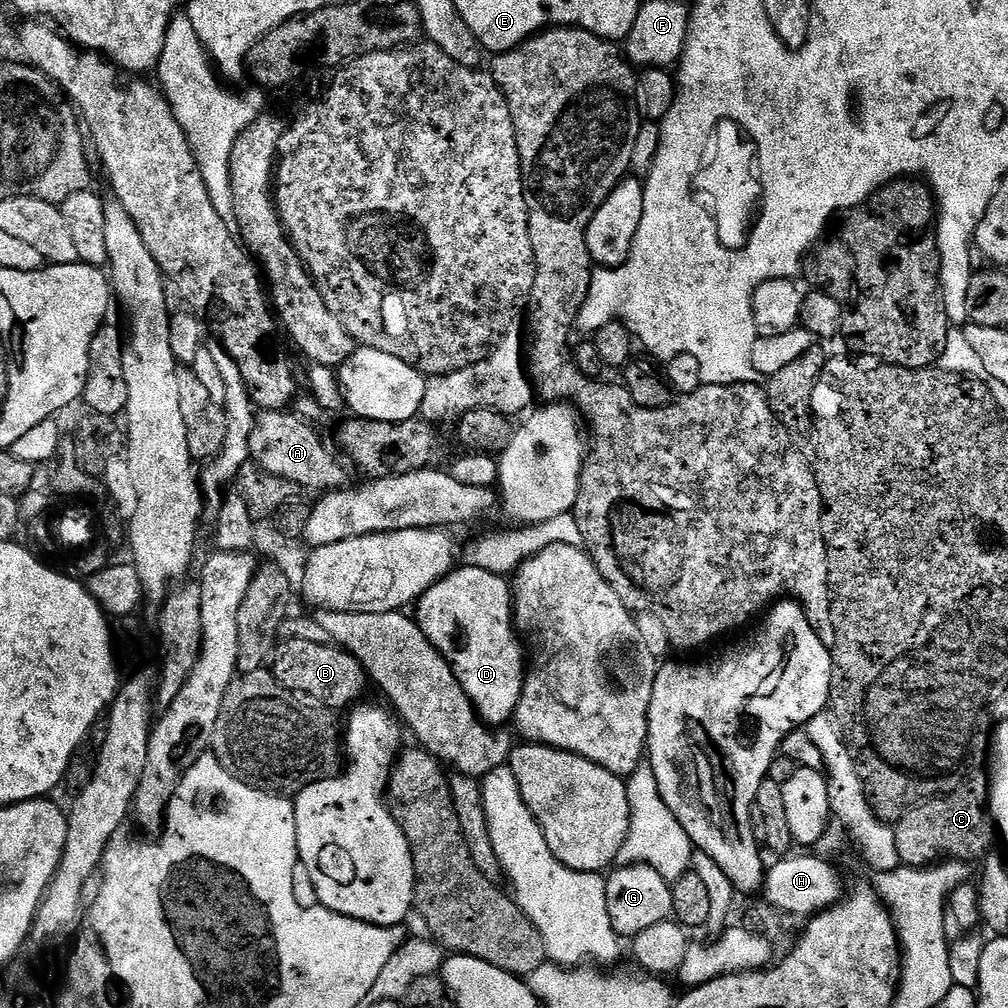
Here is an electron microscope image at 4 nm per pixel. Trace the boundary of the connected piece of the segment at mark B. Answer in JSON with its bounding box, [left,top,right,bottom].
[274,641,370,710]

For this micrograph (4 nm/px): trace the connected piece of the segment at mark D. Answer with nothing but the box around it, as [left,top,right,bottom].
[414,567,526,726]

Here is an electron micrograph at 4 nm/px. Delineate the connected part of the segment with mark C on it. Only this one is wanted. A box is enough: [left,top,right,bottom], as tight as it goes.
[894,783,998,868]

